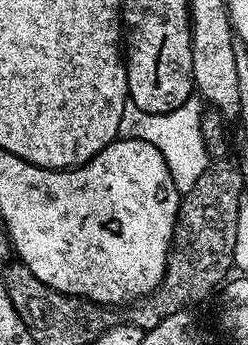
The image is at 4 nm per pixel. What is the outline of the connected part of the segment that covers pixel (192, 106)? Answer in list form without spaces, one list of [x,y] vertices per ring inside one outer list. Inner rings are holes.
[[[190,97],[179,109],[157,115],[140,111],[132,101],[129,101],[126,102],[123,118],[119,121],[119,136],[122,139],[143,140],[155,145],[167,161],[172,180],[175,181],[178,191],[185,194],[192,185],[195,185],[195,181],[202,176],[211,161],[201,131],[202,110],[202,100],[197,97]]]

